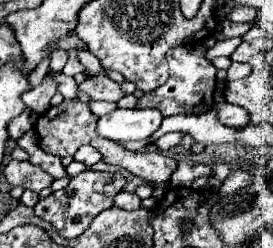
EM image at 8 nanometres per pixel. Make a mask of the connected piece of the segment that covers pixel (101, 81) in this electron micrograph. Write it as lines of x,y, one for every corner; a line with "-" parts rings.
90,76
82,84
78,84
78,90
90,96
90,100
108,100
108,102
118,102
124,94
120,90
120,84
112,82
110,78
104,76

